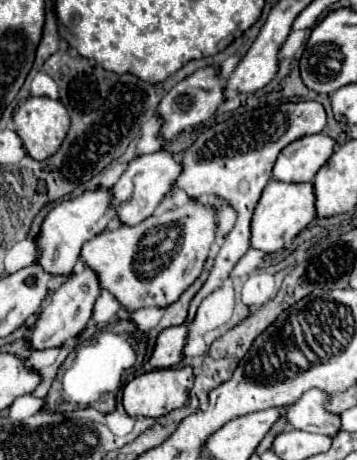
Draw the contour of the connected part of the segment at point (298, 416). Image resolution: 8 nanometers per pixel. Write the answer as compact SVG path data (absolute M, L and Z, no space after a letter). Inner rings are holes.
M306 391L294 405L290 405L284 413L284 419L294 427L310 433L324 433L334 437L340 429L340 419L330 415L322 403L326 403L330 395L324 391Z

